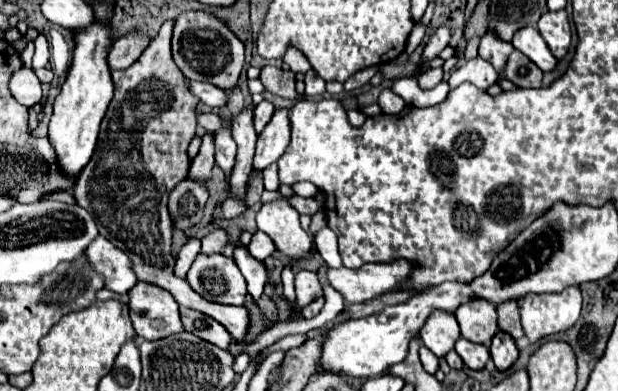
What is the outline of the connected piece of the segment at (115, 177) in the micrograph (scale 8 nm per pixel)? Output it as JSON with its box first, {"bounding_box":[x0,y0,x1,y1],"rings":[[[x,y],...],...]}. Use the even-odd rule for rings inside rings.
{"bounding_box":[73,21,251,343],"rings":[[[165,21],[163,27],[159,29],[159,35],[149,43],[149,47],[143,51],[143,55],[123,71],[113,71],[113,85],[115,85],[115,95],[109,105],[109,111],[101,123],[101,133],[99,133],[99,143],[97,149],[89,161],[89,165],[79,173],[75,187],[73,187],[73,197],[79,207],[89,211],[93,219],[97,221],[99,233],[111,241],[117,249],[121,249],[129,259],[131,259],[131,269],[137,275],[139,281],[149,281],[157,287],[167,289],[175,301],[183,307],[201,311],[221,325],[233,335],[235,341],[243,343],[247,337],[247,331],[251,327],[249,311],[247,307],[235,307],[235,305],[221,305],[221,303],[211,303],[205,301],[199,293],[195,293],[185,279],[175,277],[173,265],[175,259],[171,255],[171,237],[173,237],[173,223],[167,215],[167,199],[169,193],[187,179],[187,171],[191,165],[187,147],[189,141],[195,135],[195,107],[197,107],[197,97],[185,89],[185,77],[173,65],[171,59],[171,33],[173,33],[175,21]]]}

